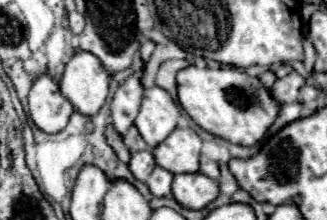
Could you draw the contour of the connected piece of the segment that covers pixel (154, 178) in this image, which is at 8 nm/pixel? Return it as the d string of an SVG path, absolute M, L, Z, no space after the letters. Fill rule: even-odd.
M156 166L146 184L148 184L148 188L150 188L150 192L154 196L170 196L170 192L172 192L172 180L174 180L172 172Z

